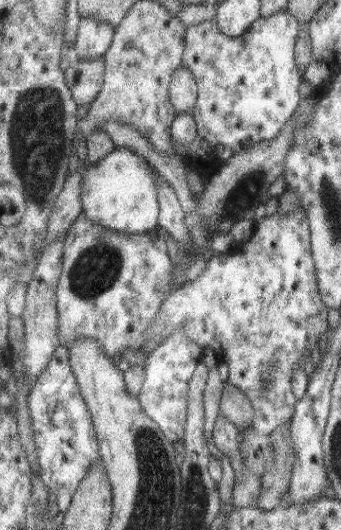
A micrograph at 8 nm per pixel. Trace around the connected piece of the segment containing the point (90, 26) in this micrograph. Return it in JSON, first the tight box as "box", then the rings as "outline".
{"box":[74,17,117,59],"outline":[[[81,17],[78,33],[78,42],[74,48],[81,59],[96,59],[113,48],[117,26],[109,21]]]}

